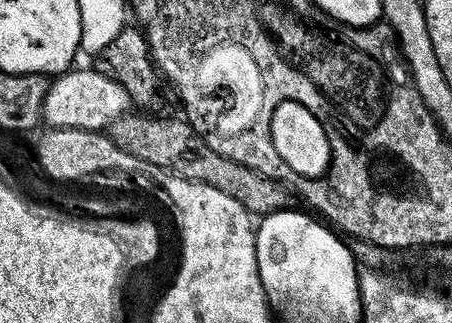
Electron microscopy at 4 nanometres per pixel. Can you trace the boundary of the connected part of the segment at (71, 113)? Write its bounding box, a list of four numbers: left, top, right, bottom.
[41,68,130,130]

